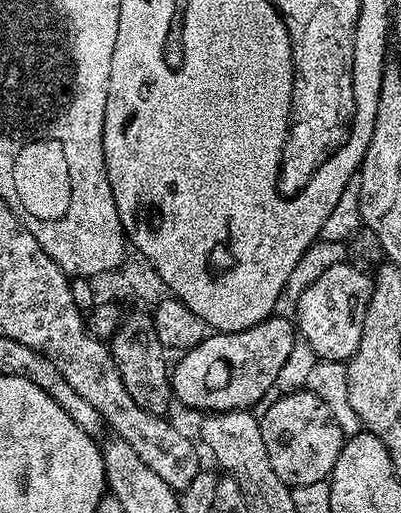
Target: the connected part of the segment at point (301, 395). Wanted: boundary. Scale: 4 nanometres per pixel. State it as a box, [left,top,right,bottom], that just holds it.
[263,390,345,488]

